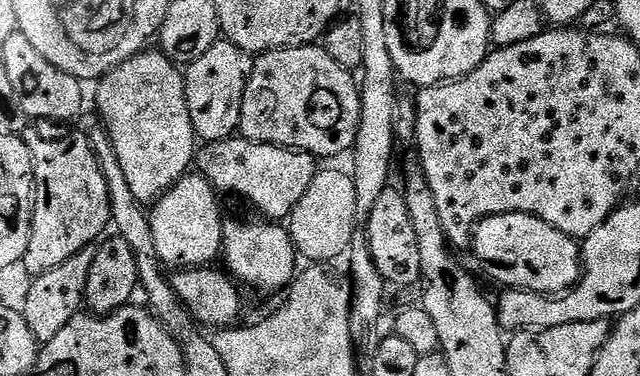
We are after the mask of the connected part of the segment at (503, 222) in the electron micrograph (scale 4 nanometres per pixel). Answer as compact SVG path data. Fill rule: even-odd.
M501 213L485 217L474 228L472 254L482 264L482 269L502 287L527 289L529 293L561 295L577 286L580 276L580 245L575 238L564 235L556 227L544 223L544 219L532 216L531 213Z

